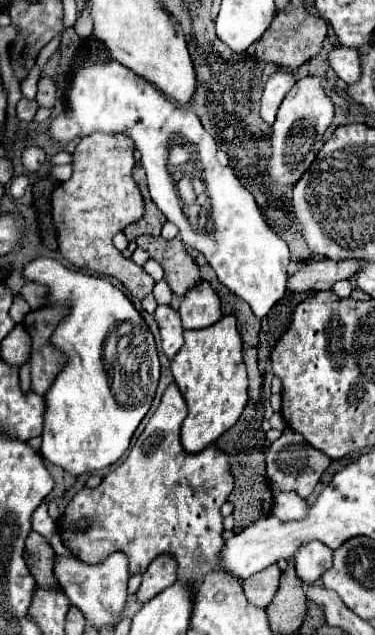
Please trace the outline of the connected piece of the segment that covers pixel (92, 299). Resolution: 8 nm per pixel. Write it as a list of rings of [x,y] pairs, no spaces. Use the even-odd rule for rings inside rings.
[[[48,257],[32,259],[24,267],[22,277],[48,289],[46,305],[62,307],[66,311],[50,337],[50,345],[62,353],[66,363],[62,371],[56,375],[52,387],[44,393],[46,411],[40,453],[50,463],[74,475],[104,469],[124,455],[136,427],[140,425],[140,421],[152,405],[160,377],[160,363],[154,337],[142,315],[130,303],[130,299],[108,279],[72,271],[60,261]]]

